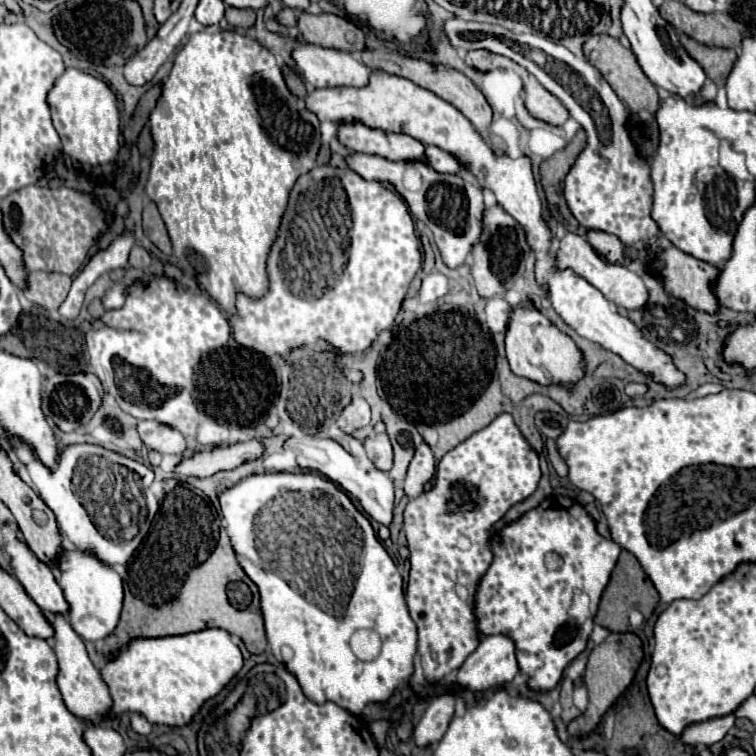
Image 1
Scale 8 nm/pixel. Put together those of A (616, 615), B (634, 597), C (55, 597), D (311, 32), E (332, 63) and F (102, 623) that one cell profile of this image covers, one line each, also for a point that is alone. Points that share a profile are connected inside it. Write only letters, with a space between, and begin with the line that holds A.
A B
C
D
E
F

